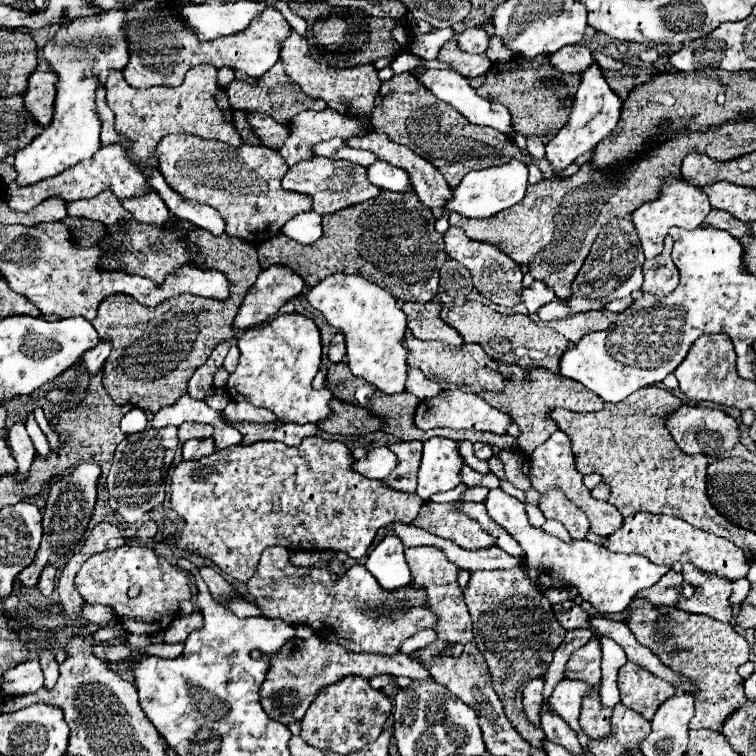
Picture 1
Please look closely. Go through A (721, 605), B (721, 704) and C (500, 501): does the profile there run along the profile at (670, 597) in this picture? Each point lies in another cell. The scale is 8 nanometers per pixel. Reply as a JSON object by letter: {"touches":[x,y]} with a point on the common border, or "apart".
{"A":{"touches":[679,594]},"B":{"touches":[653,604]},"C":{"touches":[653,584]}}

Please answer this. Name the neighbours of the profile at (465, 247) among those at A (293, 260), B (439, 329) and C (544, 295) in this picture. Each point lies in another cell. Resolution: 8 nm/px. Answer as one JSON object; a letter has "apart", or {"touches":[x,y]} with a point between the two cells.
{"A":{"touches":[444,247]},"B":"apart","C":{"touches":[520,294]}}

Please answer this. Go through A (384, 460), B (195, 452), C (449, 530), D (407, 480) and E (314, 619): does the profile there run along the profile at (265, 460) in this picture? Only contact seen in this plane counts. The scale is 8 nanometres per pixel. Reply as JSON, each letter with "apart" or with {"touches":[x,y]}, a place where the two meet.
{"A":{"touches":[361,473]},"B":{"touches":[199,458]},"C":{"touches":[418,512]},"D":{"touches":[397,489]},"E":{"touches":[261,554]}}

